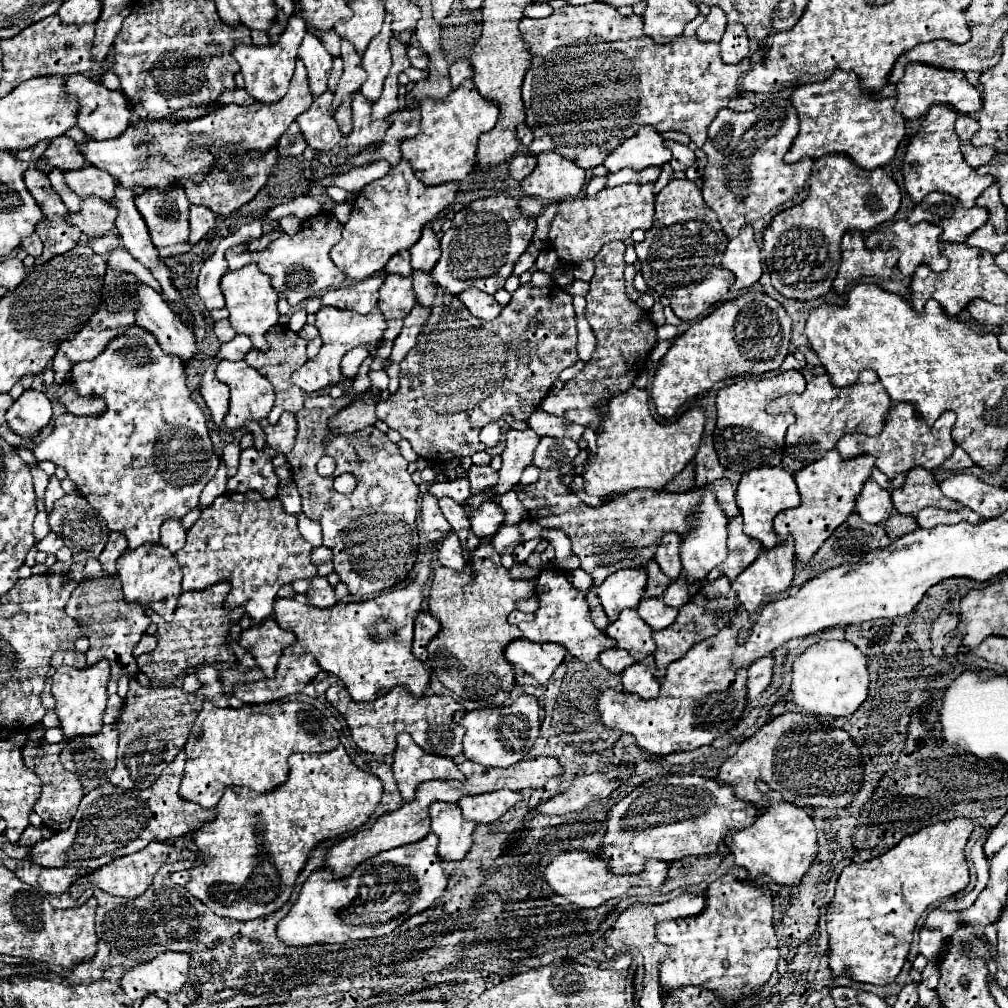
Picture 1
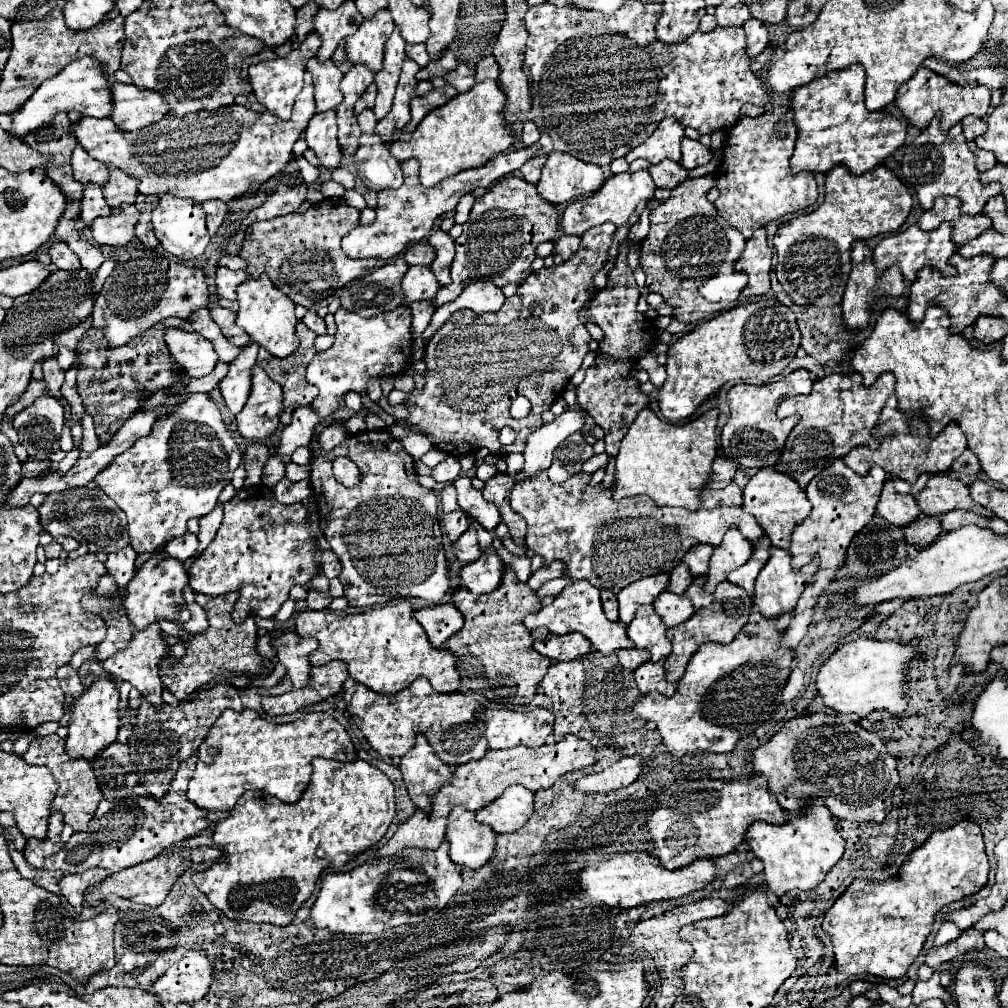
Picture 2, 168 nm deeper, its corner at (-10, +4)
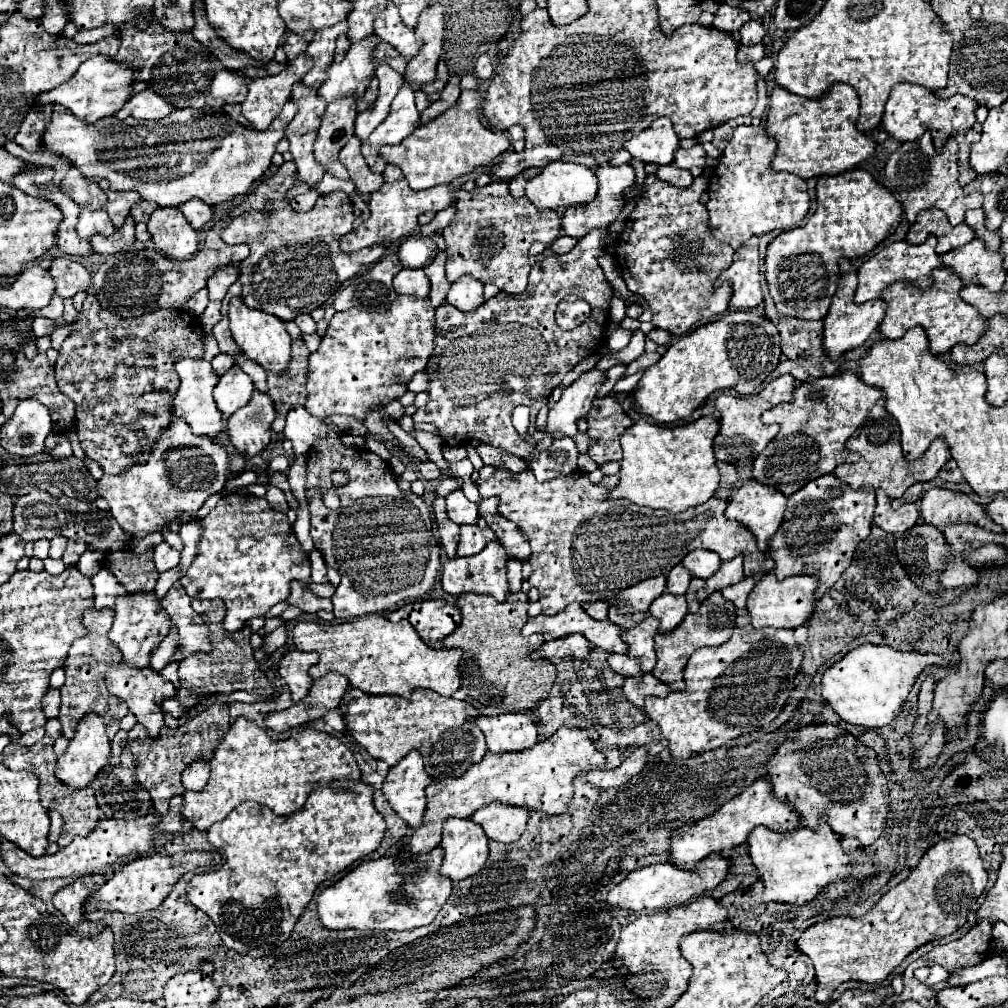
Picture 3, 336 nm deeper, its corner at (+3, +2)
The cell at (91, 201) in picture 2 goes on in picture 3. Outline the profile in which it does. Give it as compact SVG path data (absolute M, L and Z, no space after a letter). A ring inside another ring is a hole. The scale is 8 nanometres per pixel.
M81 207L75 231L77 231L77 235L81 235L81 239L89 239L95 233L109 237L115 233L115 227L113 227L109 215L105 213L105 209L103 211L89 211L89 207Z

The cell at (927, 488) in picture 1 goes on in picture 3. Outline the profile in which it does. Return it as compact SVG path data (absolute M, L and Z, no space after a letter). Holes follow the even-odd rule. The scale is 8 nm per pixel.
M931 487L929 491L925 491L919 501L919 509L925 523L937 529L949 523L967 521L967 523L977 523L979 527L995 531L995 533L1003 531L1001 527L997 527L997 523L993 523L993 519L989 519L983 507L975 503L969 495L949 491L943 487Z

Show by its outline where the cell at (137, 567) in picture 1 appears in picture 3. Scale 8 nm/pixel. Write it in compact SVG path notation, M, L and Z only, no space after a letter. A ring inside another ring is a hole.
M137 591L137 593L117 597L115 621L113 621L113 627L109 631L109 639L121 649L123 659L129 665L141 669L141 667L149 665L153 647L169 633L171 625L173 623L169 621L169 615L165 615L165 611L161 611L161 603L159 603L157 595L153 595L153 591L151 593Z

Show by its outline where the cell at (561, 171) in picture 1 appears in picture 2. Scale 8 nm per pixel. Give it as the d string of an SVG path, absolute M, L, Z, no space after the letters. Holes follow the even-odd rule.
M554 151L548 155L548 161L542 169L542 177L536 187L546 201L560 205L590 195L602 185L604 173L598 165L584 163L572 155Z

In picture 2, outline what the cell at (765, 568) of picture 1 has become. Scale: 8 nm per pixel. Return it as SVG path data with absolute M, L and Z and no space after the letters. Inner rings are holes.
M772 547L770 549L770 559L766 563L766 567L762 569L762 573L758 575L758 581L756 581L756 591L754 591L754 603L758 607L758 611L762 613L764 619L774 619L774 617L780 617L780 615L786 615L786 613L792 613L796 609L796 603L804 591L804 587L808 583L812 583L814 579L814 573L820 569L820 561L818 557L808 563L806 567L802 569L792 569L790 567L790 553L786 549L778 549L778 547Z

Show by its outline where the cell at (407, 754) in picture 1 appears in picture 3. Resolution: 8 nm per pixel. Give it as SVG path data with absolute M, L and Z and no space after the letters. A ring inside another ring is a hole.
M409 751L409 755L405 755L401 763L391 767L385 777L383 793L395 813L409 827L419 827L423 821L425 787L431 781L433 779L427 775L419 751Z

